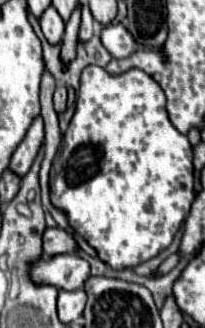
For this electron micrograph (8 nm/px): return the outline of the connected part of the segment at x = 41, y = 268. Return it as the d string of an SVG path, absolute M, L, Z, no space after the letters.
M60 254L52 260L38 260L30 266L34 282L46 282L60 290L78 290L90 276L90 264L78 254Z

